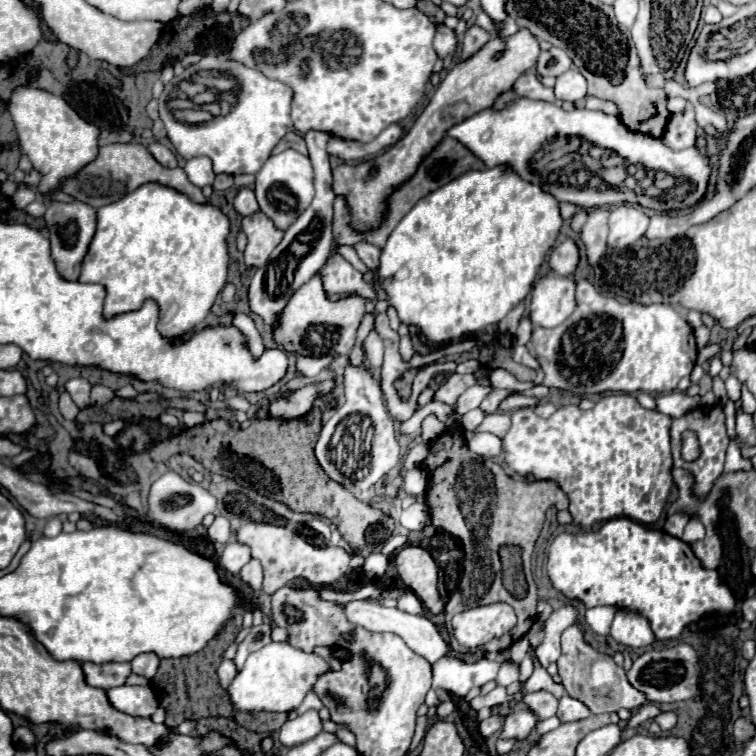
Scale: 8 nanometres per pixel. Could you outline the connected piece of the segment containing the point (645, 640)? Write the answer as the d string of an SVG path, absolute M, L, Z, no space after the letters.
M618 610L610 628L610 636L630 648L646 648L656 642L650 622L632 610Z

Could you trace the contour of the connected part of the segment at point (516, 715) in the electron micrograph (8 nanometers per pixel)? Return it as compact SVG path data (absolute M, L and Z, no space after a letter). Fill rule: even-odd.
M516 710L504 716L504 728L500 738L516 738L516 740L524 740L532 728L536 726L538 716L534 710Z

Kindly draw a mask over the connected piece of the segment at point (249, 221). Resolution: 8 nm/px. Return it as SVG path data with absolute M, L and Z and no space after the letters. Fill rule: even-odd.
M262 212L246 216L242 220L242 230L248 236L244 262L256 268L268 262L268 256L272 254L276 244L280 244L280 240L284 238L284 232L280 232L280 228L276 228L276 224L272 224L272 220L268 220L268 216L264 216Z

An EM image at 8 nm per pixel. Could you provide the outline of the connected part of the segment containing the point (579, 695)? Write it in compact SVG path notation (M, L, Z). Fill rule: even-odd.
M576 624L568 626L562 632L562 656L558 658L558 674L562 678L562 684L564 684L566 692L572 698L584 702L590 708L590 712L594 712L594 714L616 712L620 708L636 710L638 706L642 706L646 702L644 694L638 692L636 688L632 688L630 682L626 680L624 668L616 666L612 656L602 654L596 648L588 646Z

